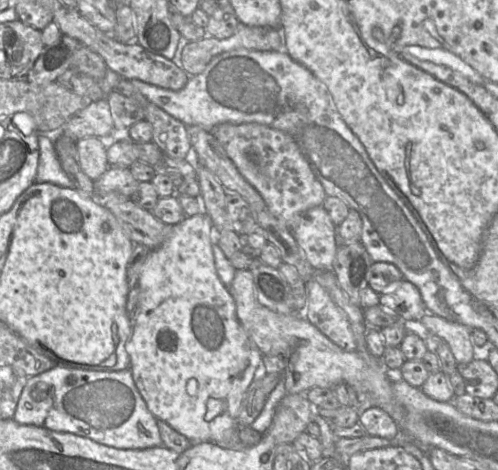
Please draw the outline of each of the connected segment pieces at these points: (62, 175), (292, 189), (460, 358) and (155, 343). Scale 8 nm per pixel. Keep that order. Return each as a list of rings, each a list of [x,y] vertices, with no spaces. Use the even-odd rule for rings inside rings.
[[[39,135],[39,162],[35,182],[49,182],[66,188],[75,188],[74,182],[63,170],[54,143],[48,136]]]
[[[222,123],[214,127],[212,133],[241,175],[260,193],[270,212],[290,230],[295,228],[307,210],[323,206],[327,196],[323,186],[290,135],[258,123]]]
[[[428,312],[424,313],[418,321],[426,332],[436,334],[448,344],[458,366],[464,366],[478,356],[479,348],[473,345],[471,339],[473,328]]]
[[[198,213],[173,225],[165,242],[150,251],[139,275],[140,306],[127,342],[129,369],[149,411],[193,443],[235,439],[241,428],[238,415],[244,394],[263,361],[237,318],[232,295],[218,277],[212,250],[214,235],[209,215]]]

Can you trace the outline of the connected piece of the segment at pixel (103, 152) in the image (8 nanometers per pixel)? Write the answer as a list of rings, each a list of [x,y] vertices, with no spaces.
[[[93,136],[76,141],[80,168],[93,181],[99,178],[110,166],[107,161],[108,141]]]

